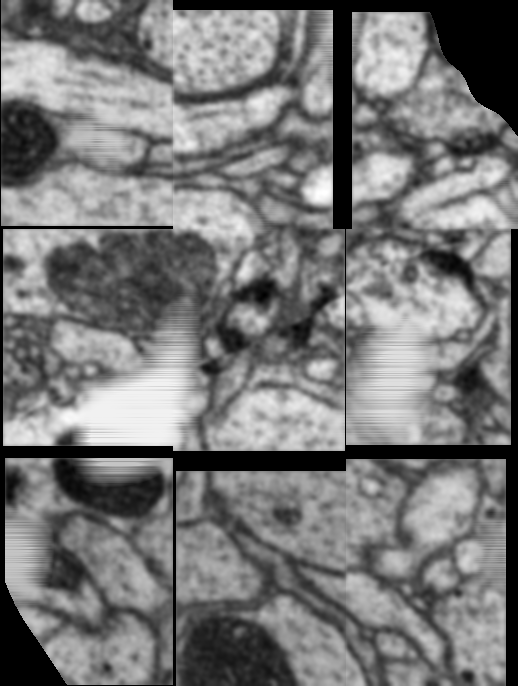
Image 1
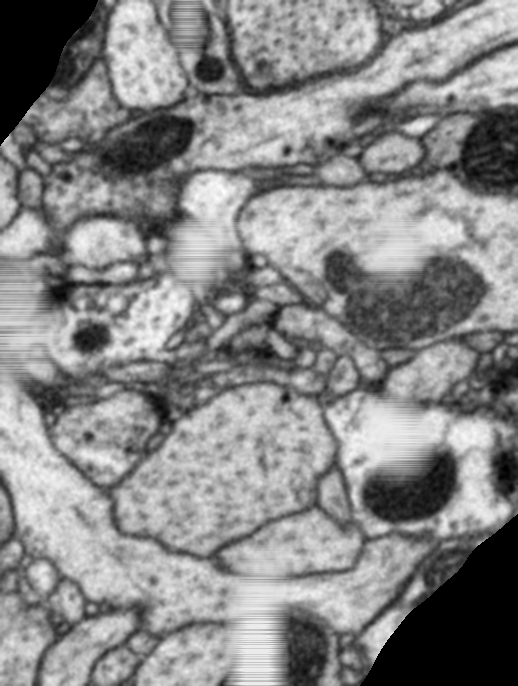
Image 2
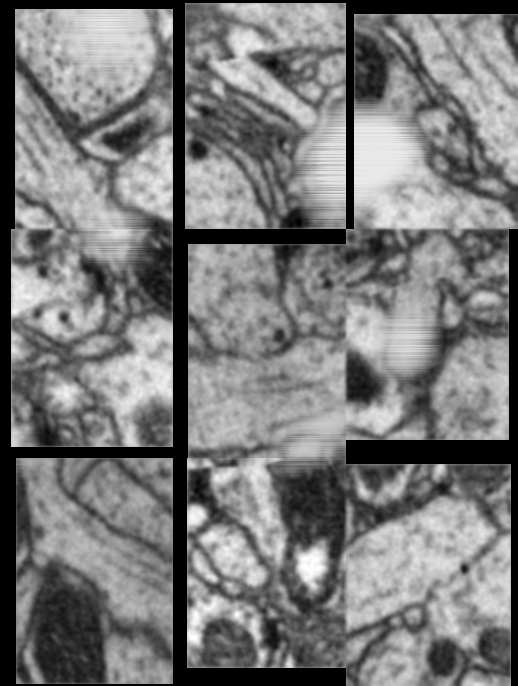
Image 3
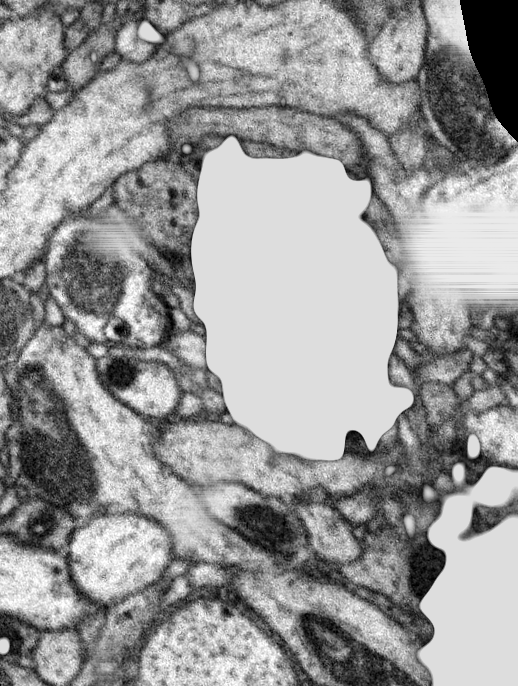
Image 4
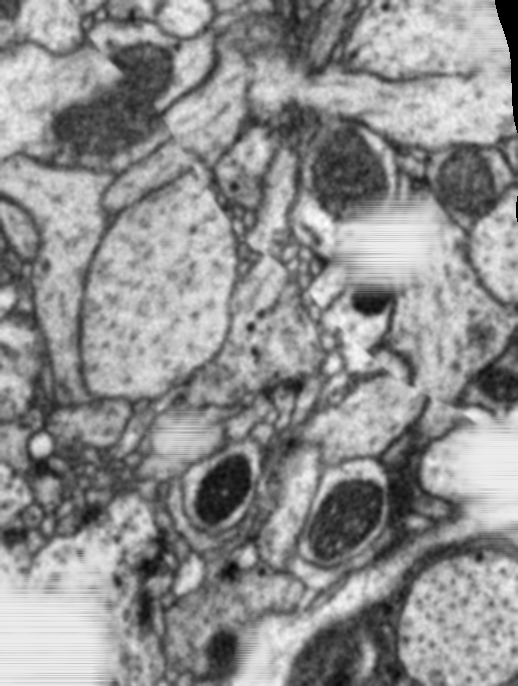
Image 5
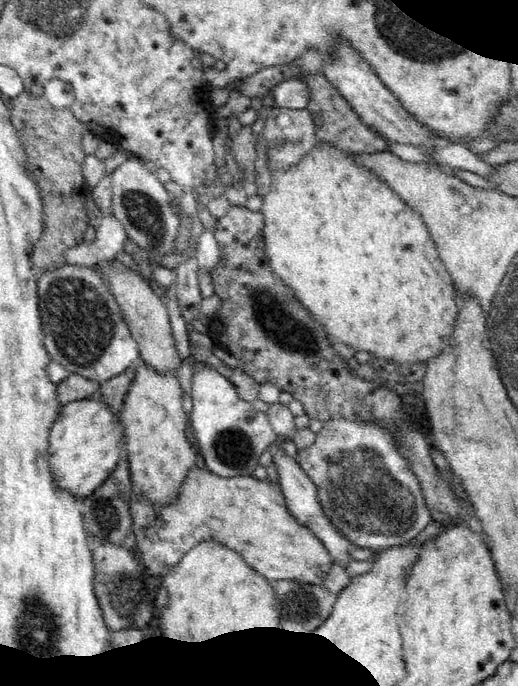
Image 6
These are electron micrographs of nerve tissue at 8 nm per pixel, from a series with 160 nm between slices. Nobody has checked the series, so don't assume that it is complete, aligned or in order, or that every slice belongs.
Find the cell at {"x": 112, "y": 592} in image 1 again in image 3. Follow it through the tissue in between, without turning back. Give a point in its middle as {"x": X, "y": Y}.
{"x": 320, "y": 386}

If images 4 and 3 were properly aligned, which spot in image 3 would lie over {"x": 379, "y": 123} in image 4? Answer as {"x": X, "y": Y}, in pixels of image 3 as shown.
{"x": 79, "y": 519}

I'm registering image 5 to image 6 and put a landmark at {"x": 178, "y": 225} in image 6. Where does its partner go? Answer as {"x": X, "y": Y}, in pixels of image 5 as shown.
{"x": 200, "y": 478}

